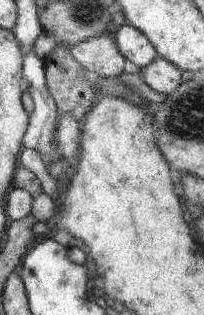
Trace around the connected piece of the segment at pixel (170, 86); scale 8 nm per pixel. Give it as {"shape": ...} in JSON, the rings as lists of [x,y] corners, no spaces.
{"shape":[[[158,54],[151,64],[140,70],[139,74],[149,88],[166,95],[173,92],[183,82],[181,72],[178,66],[171,64]]]}

